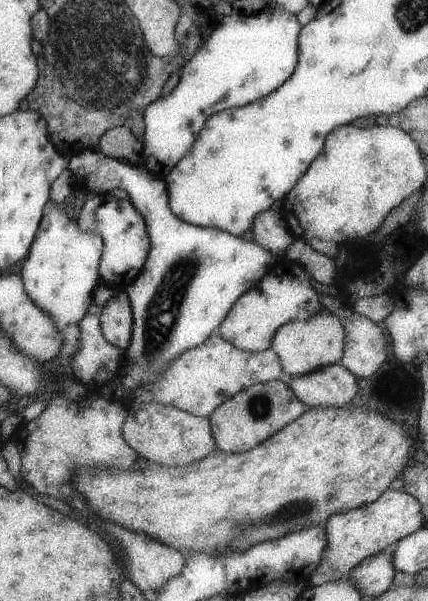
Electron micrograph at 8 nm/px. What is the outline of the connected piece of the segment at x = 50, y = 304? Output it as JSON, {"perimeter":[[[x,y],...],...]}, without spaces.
{"perimeter":[[[53,204],[51,211],[40,218],[41,232],[30,244],[20,277],[27,296],[33,304],[48,315],[56,328],[61,342],[58,353],[46,367],[58,371],[59,375],[71,376],[71,359],[77,350],[79,321],[92,304],[92,292],[99,285],[98,266],[102,255],[101,237],[93,231],[82,231],[71,222],[61,206]]]}

